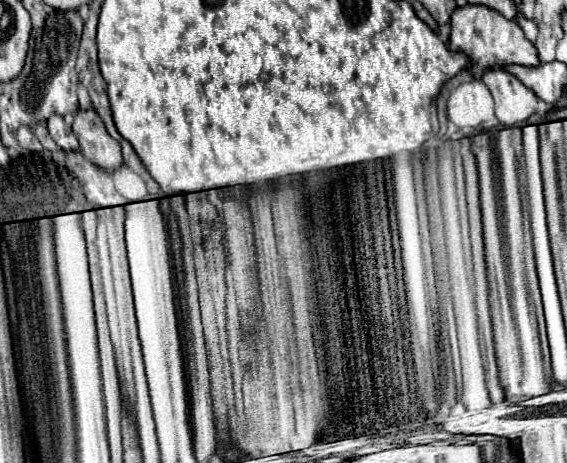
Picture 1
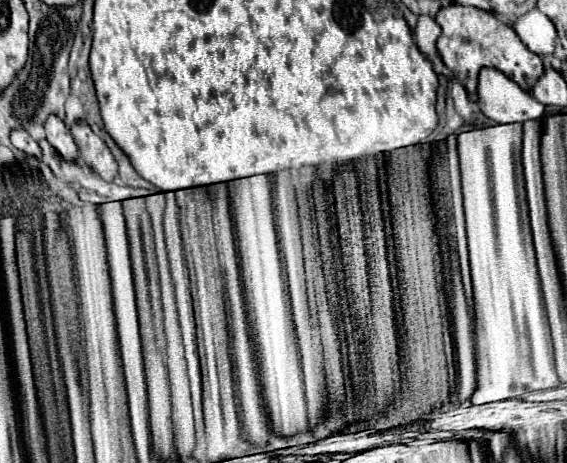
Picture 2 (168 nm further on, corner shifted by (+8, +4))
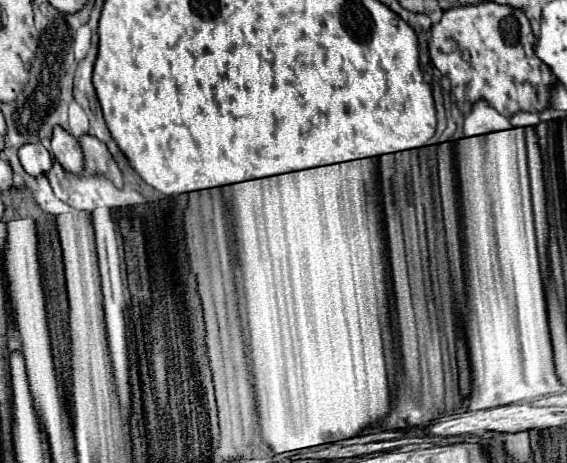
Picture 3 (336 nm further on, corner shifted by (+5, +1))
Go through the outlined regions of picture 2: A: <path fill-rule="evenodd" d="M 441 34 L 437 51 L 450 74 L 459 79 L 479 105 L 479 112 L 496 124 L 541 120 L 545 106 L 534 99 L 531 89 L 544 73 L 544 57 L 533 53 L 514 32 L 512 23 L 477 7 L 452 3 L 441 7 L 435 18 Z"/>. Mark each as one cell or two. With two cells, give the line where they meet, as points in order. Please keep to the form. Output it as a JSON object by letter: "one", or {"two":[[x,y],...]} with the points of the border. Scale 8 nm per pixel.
{"A":{"two":[[530,92],[524,90],[497,68],[484,66],[478,72],[476,79],[477,99]]}}

